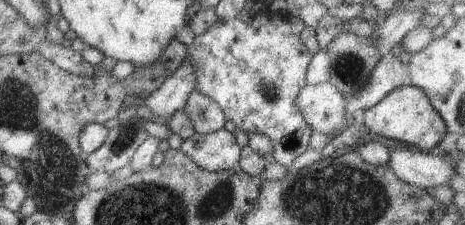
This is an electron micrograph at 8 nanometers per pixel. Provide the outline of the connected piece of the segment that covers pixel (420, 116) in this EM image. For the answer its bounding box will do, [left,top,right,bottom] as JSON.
[363,84,447,152]

